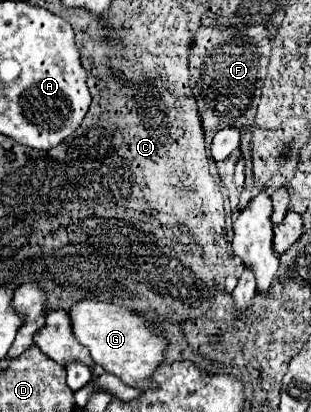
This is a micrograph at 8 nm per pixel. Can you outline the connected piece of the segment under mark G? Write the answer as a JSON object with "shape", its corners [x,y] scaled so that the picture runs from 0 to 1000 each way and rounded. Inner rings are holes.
{"shape":[[[299,726],[248,731],[222,755],[228,769],[228,799],[241,823],[286,847],[293,871],[338,896],[338,905],[357,905],[383,915],[415,939],[473,944],[498,939],[498,930],[479,920],[486,905],[505,896],[505,886],[524,871],[524,852],[537,828],[466,789],[466,774],[447,769],[434,755],[395,750],[383,740],[325,735]]]}

